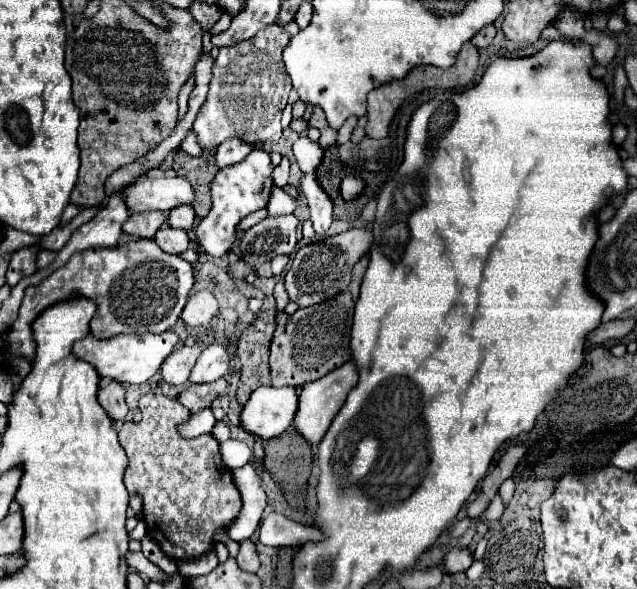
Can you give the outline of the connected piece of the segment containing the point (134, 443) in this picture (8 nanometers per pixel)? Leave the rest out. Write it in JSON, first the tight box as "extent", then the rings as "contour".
{"extent":[119,395,241,561],"contour":[[[143,395],[139,399],[141,421],[125,421],[119,431],[119,441],[129,457],[129,467],[125,473],[125,485],[131,495],[141,495],[143,499],[143,521],[147,525],[147,535],[161,547],[161,551],[173,561],[191,561],[199,555],[209,553],[215,547],[215,531],[227,529],[241,511],[241,493],[233,483],[231,471],[223,465],[219,453],[219,441],[213,435],[199,435],[185,439],[179,433],[179,425],[189,421],[191,411],[183,407],[177,399],[165,395]]]}

